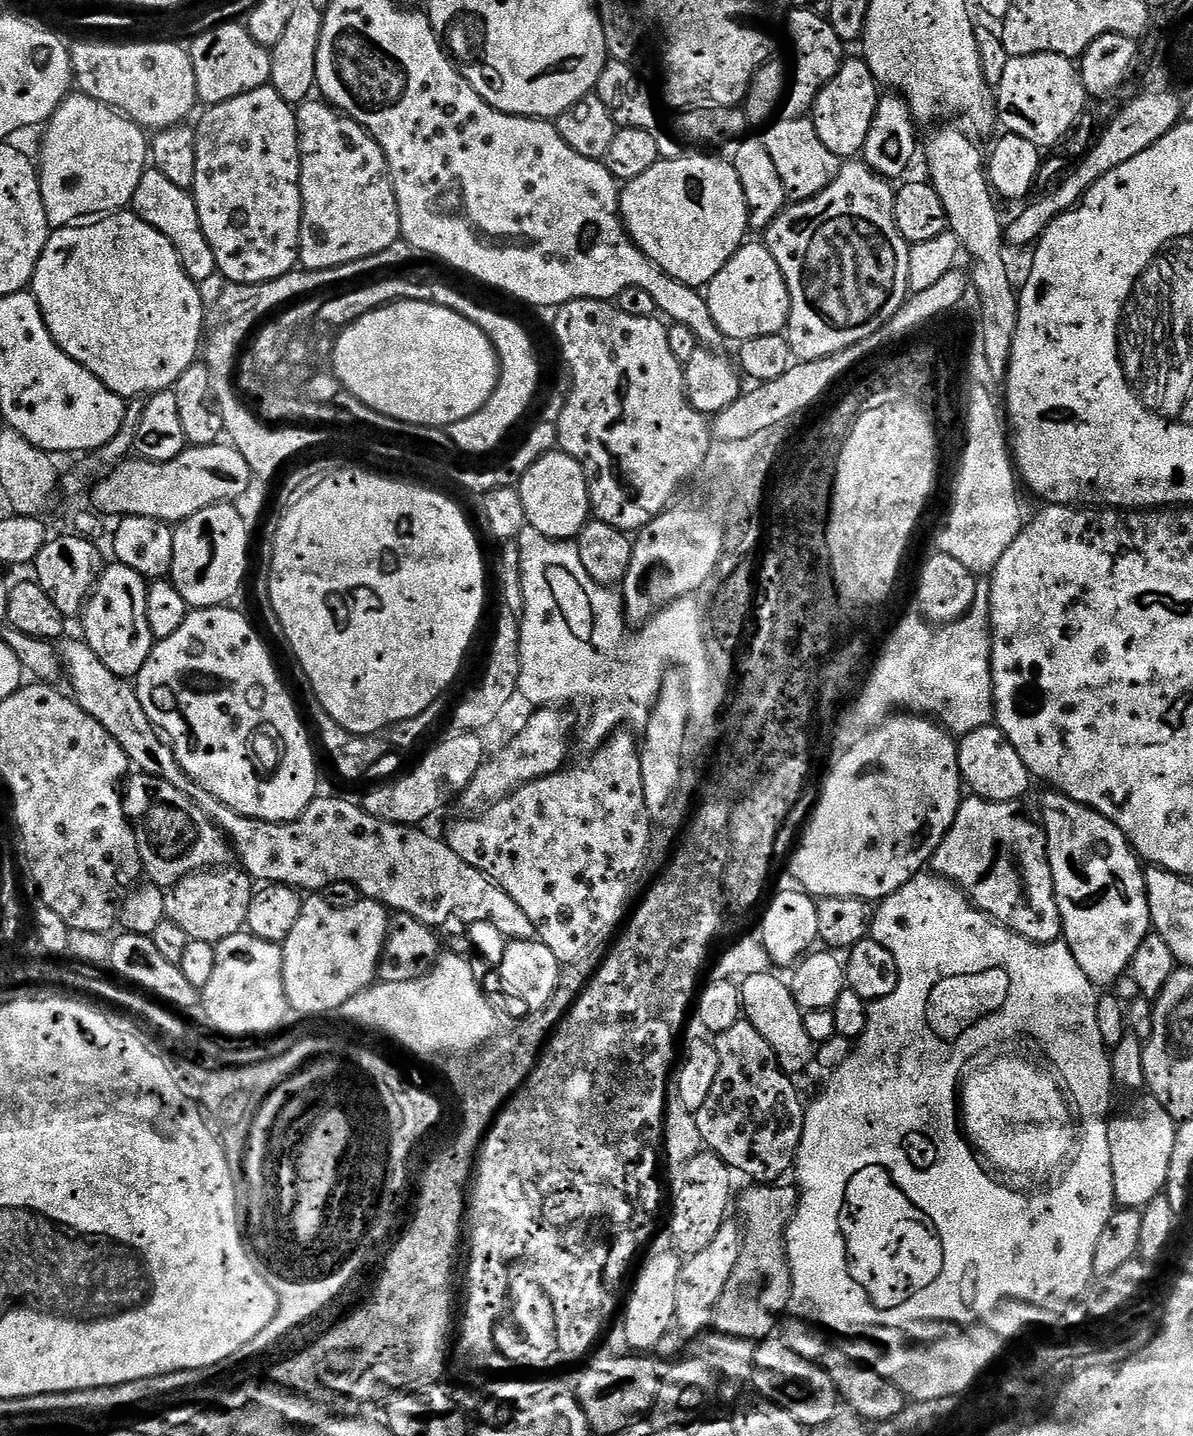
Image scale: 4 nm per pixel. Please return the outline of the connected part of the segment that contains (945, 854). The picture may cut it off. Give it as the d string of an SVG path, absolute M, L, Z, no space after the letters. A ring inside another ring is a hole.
M973 794L961 799L954 826L950 826L946 838L933 854L930 868L933 873L957 884L975 907L982 909L998 923L1006 925L1012 932L1035 944L1054 944L1061 939L1062 929L1056 887L1048 861L1048 839L1044 837L1044 829L1037 821L1035 824L1028 820L1023 806L1020 802L986 801Z

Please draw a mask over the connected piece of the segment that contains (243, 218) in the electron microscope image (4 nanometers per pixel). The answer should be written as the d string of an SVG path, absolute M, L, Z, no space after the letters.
M265 86L211 105L205 112L208 113L200 124L195 125L198 170L194 170L194 186L190 191L198 206L202 234L206 234L210 250L214 250L216 270L228 284L257 284L282 278L282 274L297 267L304 213L296 108L286 103L278 90Z

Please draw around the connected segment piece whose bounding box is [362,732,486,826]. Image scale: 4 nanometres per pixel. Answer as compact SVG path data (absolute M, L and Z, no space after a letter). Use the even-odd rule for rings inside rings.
M470 732L452 734L449 740L430 749L424 761L409 776L374 789L362 800L363 808L374 818L382 818L391 824L423 825L423 820L430 819L439 808L446 807L451 800L453 803L472 781L474 774L478 774L480 765L486 759L484 744L480 739L479 735Z

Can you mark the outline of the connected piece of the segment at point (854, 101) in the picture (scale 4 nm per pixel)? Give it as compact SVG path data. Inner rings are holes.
M863 58L845 59L838 74L820 91L812 106L810 119L818 130L818 138L822 138L822 143L838 157L859 157L863 153L866 136L870 134L881 95L881 85L876 83L868 63Z

